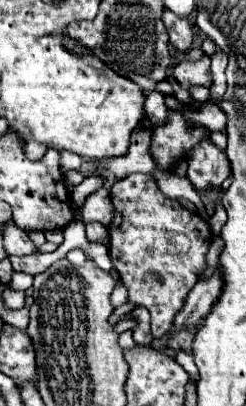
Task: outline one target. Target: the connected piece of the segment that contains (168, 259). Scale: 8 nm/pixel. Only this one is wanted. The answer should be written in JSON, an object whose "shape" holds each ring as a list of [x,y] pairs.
{"shape":[[[134,173],[116,181],[110,191],[120,231],[110,231],[110,259],[128,287],[128,301],[142,305],[152,315],[154,339],[168,337],[170,349],[192,355],[192,341],[204,319],[194,329],[176,329],[174,317],[184,307],[186,295],[206,269],[206,253],[212,241],[208,223],[184,209],[178,199],[166,197],[152,175]]]}

